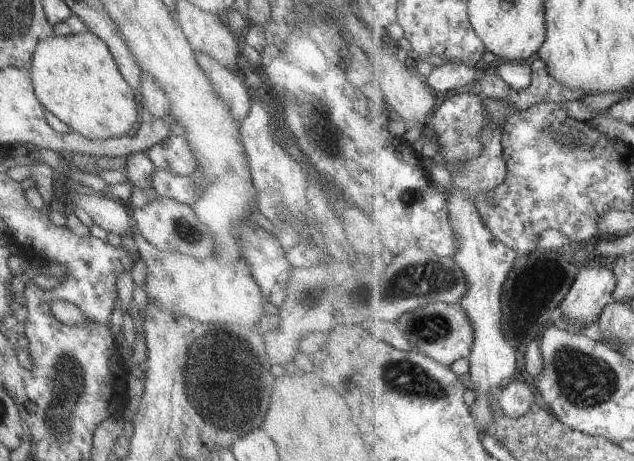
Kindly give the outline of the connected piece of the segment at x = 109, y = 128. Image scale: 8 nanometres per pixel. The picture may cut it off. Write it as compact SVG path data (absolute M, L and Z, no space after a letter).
M87 30L66 36L52 34L39 40L27 71L34 96L42 108L80 136L123 137L143 116L137 96L120 76L108 47Z

